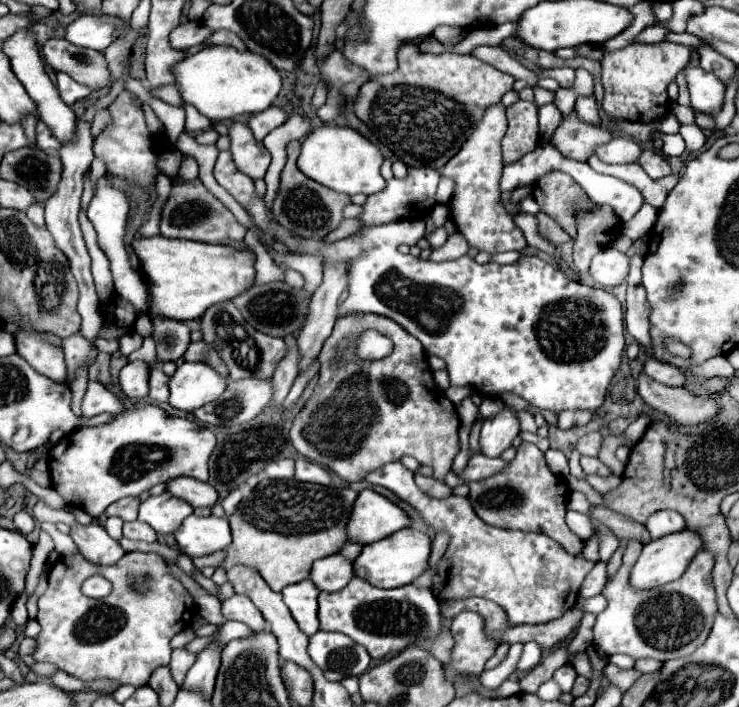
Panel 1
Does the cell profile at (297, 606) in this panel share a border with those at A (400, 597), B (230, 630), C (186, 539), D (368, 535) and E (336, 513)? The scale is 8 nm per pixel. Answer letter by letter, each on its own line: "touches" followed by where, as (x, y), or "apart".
A: touches (317, 610)
B: apart
C: apart
D: apart
E: touches (293, 583)

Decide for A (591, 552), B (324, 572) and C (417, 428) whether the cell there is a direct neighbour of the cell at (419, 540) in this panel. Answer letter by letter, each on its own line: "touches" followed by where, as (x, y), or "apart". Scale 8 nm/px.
A: apart
B: touches (352, 569)
C: apart

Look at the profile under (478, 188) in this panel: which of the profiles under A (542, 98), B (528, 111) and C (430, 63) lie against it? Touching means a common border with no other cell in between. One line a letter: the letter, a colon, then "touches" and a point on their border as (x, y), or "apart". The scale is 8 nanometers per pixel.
A: apart
B: touches (503, 135)
C: touches (469, 133)

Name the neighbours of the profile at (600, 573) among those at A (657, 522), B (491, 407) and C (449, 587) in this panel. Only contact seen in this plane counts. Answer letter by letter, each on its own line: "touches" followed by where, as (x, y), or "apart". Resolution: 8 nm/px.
A: apart
B: apart
C: touches (584, 578)

